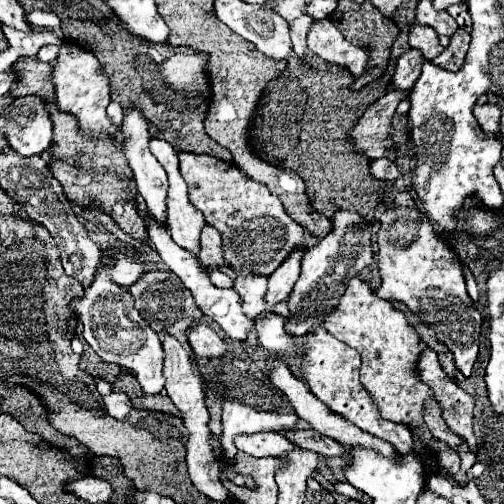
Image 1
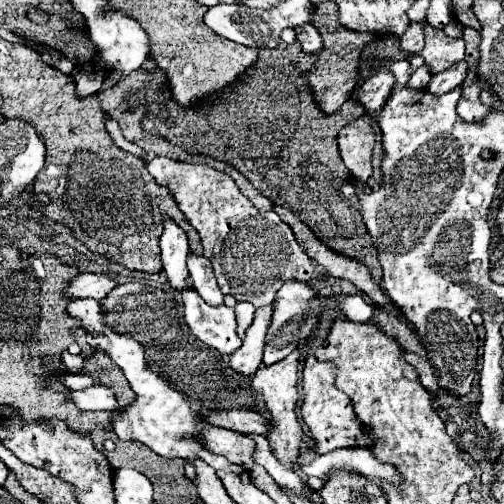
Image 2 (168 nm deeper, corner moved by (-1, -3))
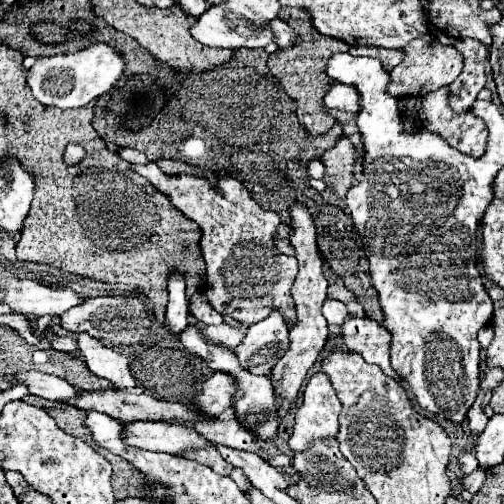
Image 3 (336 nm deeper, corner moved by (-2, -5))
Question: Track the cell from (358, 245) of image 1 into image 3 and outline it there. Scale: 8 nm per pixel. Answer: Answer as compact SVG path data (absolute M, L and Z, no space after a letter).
M273 310L265 320L249 326L241 346L235 348L243 368L253 374L269 374L275 360L289 350L289 320Z

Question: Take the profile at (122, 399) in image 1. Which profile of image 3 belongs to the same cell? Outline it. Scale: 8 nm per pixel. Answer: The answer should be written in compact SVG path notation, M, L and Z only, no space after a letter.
M25 372L19 376L13 376L11 380L27 384L29 392L53 402L69 402L81 394L79 388L69 384L63 378L51 376L51 374L41 374L41 372Z

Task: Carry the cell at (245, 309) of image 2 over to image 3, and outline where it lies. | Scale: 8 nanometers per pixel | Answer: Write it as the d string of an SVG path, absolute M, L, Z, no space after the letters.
M223 322L219 326L207 326L205 328L205 336L211 338L213 342L217 342L217 344L225 344L229 348L237 348L243 342L247 330L249 330L247 322L233 322L233 324Z

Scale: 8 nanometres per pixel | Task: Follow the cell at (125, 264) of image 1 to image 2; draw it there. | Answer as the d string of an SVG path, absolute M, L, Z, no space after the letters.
M78 274L76 278L70 280L68 288L64 290L64 296L68 300L94 298L94 300L100 302L114 286L116 286L116 282L110 276L104 276L104 274Z

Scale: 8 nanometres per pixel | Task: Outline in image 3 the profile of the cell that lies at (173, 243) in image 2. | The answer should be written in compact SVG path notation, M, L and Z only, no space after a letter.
M171 270L167 286L169 286L169 302L167 302L165 324L171 328L171 334L179 334L189 322L189 300L187 300L187 290L185 290L185 274Z

